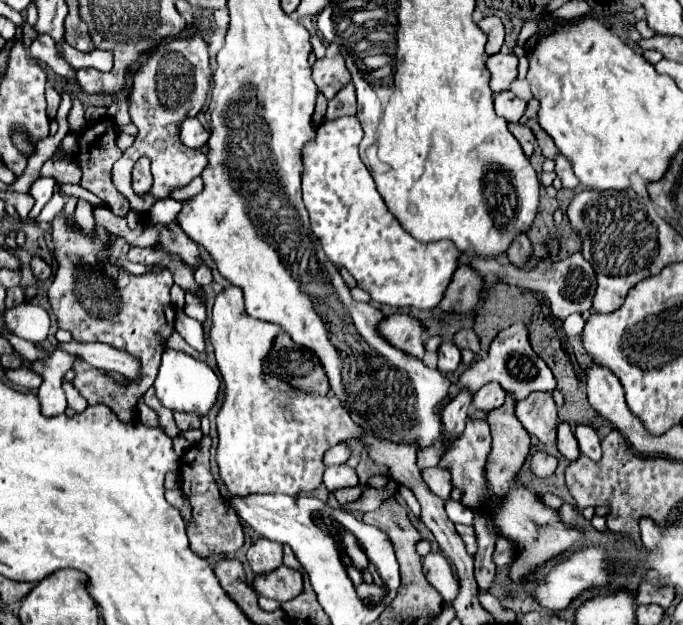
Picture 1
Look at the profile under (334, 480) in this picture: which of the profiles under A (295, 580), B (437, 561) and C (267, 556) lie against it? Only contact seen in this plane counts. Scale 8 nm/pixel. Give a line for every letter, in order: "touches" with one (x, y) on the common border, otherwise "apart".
A: apart
B: apart
C: apart

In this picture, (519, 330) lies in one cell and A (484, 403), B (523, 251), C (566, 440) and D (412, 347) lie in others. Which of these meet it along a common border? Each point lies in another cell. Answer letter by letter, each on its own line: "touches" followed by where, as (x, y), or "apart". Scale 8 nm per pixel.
A: touches (492, 381)
B: apart
C: apart
D: apart

